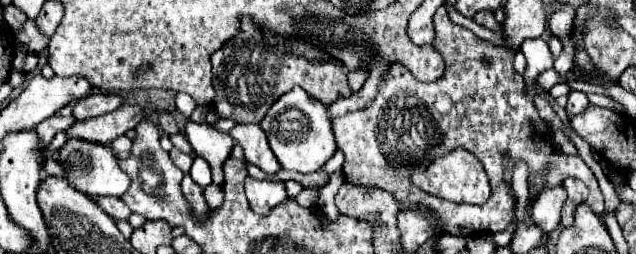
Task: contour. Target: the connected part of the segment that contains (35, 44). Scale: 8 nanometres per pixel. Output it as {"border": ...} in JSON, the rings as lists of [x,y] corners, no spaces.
{"border":[[[28,19],[22,27],[22,33],[16,37],[16,41],[24,43],[34,53],[40,53],[48,47],[50,39],[46,39],[46,35],[42,35],[42,31],[38,31],[38,25],[34,19]]]}

